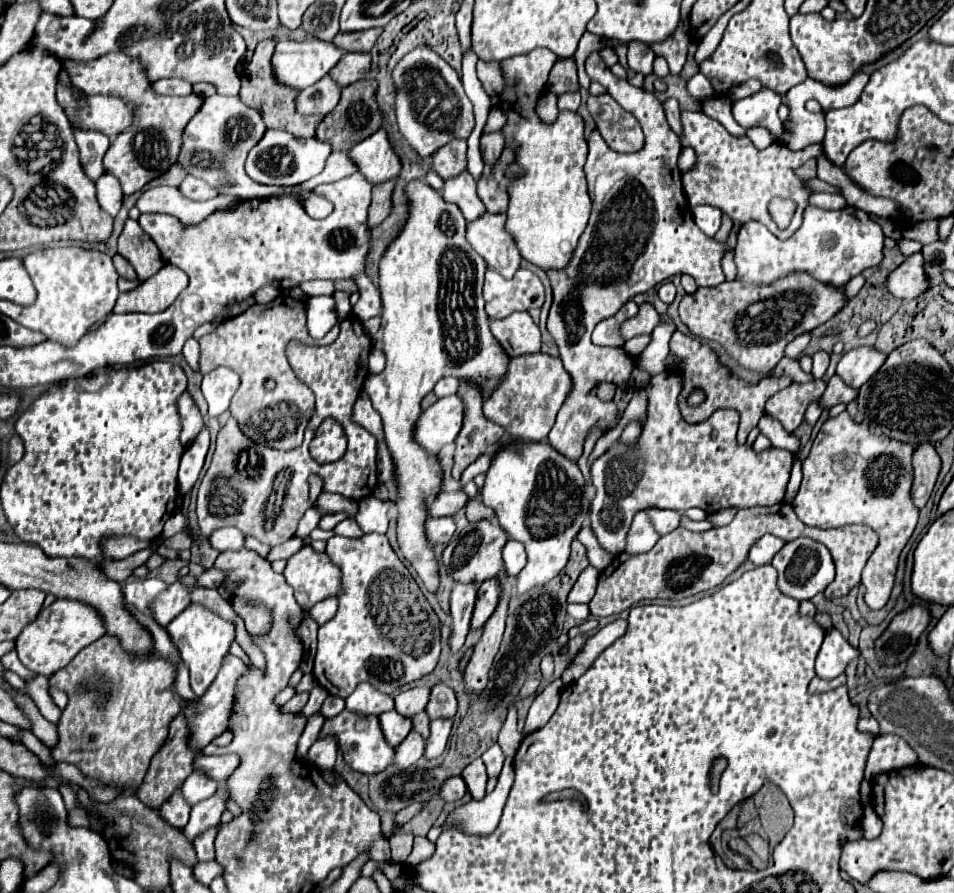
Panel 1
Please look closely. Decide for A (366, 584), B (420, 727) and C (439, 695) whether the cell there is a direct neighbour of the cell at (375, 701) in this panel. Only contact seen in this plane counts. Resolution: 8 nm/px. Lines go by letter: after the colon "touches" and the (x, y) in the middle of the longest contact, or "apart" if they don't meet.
A: touches (371, 686)
B: apart
C: apart

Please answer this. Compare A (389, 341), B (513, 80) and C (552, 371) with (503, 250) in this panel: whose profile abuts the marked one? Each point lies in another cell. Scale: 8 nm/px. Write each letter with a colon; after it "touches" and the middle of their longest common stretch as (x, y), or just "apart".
A: touches (473, 247)
B: touches (511, 236)
C: apart

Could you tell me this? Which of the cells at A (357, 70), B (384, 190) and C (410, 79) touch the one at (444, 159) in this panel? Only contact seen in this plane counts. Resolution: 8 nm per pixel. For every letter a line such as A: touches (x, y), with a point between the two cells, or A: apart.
A: apart
B: apart
C: touches (447, 143)

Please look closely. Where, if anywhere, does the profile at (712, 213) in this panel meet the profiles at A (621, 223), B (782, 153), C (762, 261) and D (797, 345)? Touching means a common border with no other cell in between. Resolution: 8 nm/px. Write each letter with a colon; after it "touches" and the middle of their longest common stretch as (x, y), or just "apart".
A: touches (697, 225)
B: touches (709, 205)
C: apart
D: apart

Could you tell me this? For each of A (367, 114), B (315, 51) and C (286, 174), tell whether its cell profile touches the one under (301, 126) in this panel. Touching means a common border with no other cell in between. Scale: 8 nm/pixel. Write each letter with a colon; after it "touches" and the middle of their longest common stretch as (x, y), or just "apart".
A: touches (316, 126)
B: touches (274, 74)
C: touches (290, 133)

